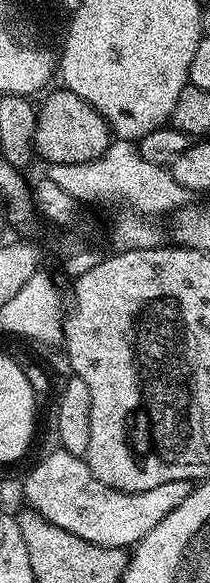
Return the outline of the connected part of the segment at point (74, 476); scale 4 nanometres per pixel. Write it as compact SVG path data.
M55 449L27 475L23 491L27 494L26 506L54 527L65 529L98 547L134 548L193 490L188 481L173 481L144 491L118 491L97 481L92 464L86 458L70 455Z

